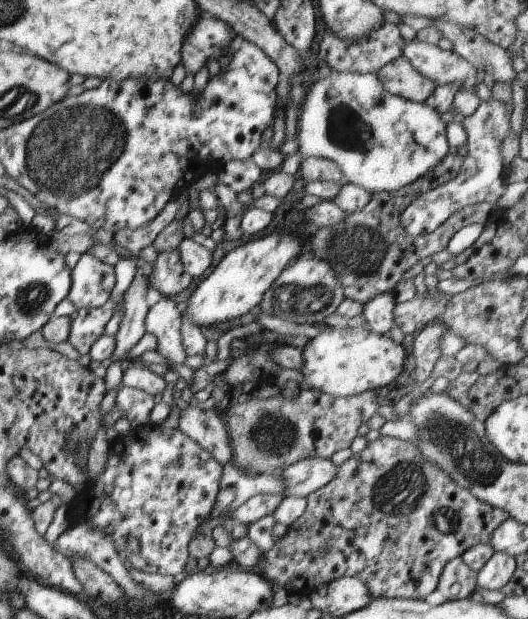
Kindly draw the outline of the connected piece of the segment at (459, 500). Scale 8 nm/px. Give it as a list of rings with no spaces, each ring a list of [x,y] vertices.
[[[380,436],[374,441],[367,442],[361,453],[351,455],[341,465],[337,467],[337,473],[331,477],[329,483],[323,487],[312,491],[306,497],[305,511],[299,519],[296,519],[285,532],[281,539],[274,540],[273,546],[269,551],[264,551],[265,567],[260,575],[272,586],[278,585],[285,588],[290,593],[298,593],[301,588],[301,581],[308,592],[313,592],[315,588],[323,583],[343,577],[351,576],[358,578],[367,588],[367,593],[371,599],[386,597],[387,599],[405,598],[412,600],[425,600],[433,598],[433,591],[438,582],[439,574],[447,561],[460,555],[473,545],[478,543],[489,544],[492,531],[508,518],[508,513],[499,508],[494,508],[488,503],[479,501],[471,495],[467,489],[461,489],[450,477],[443,473],[442,469],[437,469],[431,461],[427,461],[421,451],[415,447],[414,442],[395,439],[392,437]]]

